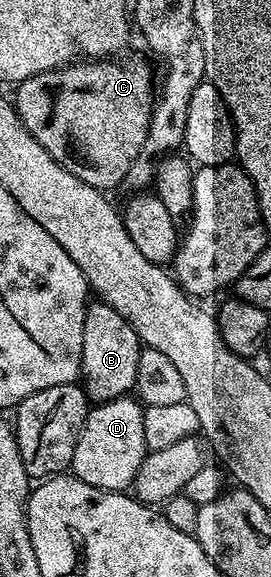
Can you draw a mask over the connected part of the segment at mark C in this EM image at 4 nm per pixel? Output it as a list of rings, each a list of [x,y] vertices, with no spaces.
[[[74,61],[68,67],[54,71],[41,71],[35,77],[27,77],[16,84],[17,116],[27,125],[27,133],[67,169],[75,173],[79,181],[91,185],[97,191],[112,192],[112,187],[121,187],[127,169],[141,156],[143,145],[149,139],[149,126],[155,98],[153,75],[145,63],[117,63],[121,61]]]

